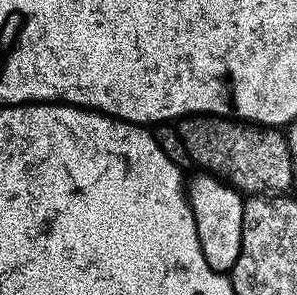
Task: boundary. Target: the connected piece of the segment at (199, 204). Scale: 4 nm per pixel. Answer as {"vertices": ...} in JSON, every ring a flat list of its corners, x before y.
{"vertices":[[197,173,197,176,187,183,187,194,191,213,195,217,195,229,199,233,199,245,203,249,203,257,211,269,222,273,232,272,235,261,241,252,243,237,243,209,245,199,241,192,213,175]]}

